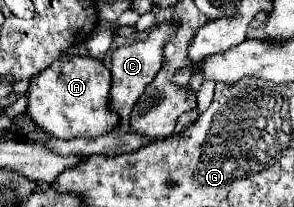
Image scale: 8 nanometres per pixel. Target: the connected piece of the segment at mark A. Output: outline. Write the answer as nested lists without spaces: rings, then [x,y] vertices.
[[[62,54],[54,64],[46,70],[42,70],[28,88],[28,116],[48,134],[72,140],[72,138],[98,138],[102,134],[108,134],[118,126],[120,118],[114,110],[110,110],[110,70],[96,58],[90,56],[74,56],[74,54]]]

